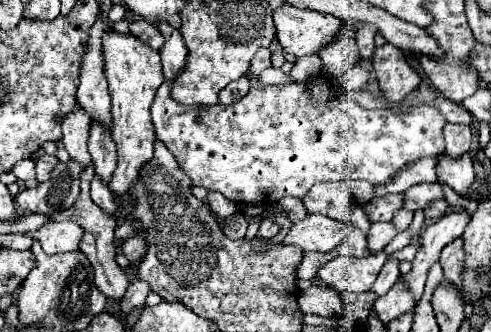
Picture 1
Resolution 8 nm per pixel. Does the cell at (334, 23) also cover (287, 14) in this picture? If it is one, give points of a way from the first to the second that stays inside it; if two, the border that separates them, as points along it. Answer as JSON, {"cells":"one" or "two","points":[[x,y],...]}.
{"cells":"one","points":[[307,17]]}

